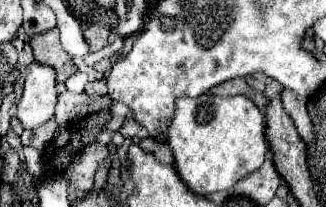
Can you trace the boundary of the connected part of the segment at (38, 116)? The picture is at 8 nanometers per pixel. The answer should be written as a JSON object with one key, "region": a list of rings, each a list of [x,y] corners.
{"region":[[[30,64],[24,94],[16,106],[16,118],[24,128],[38,128],[54,116],[56,72],[50,66]]]}

